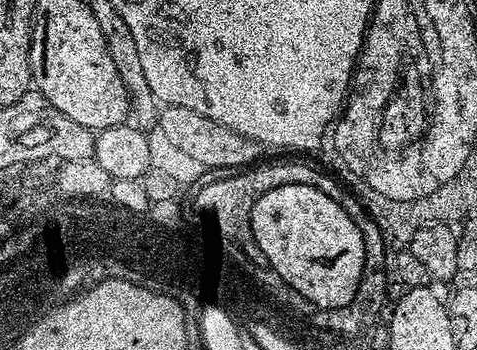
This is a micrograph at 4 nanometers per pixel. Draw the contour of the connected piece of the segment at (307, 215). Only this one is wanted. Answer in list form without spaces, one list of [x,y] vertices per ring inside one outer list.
[[[283,184],[279,188],[271,188],[271,192],[259,196],[247,226],[253,229],[253,238],[268,267],[295,292],[305,297],[310,305],[327,310],[351,304],[364,270],[363,236],[332,193],[324,194],[319,192],[317,186],[307,184]]]

